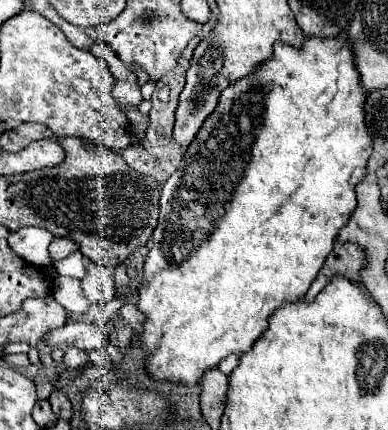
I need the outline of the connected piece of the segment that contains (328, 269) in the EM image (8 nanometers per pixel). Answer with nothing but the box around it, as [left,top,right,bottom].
[305,242,365,300]

